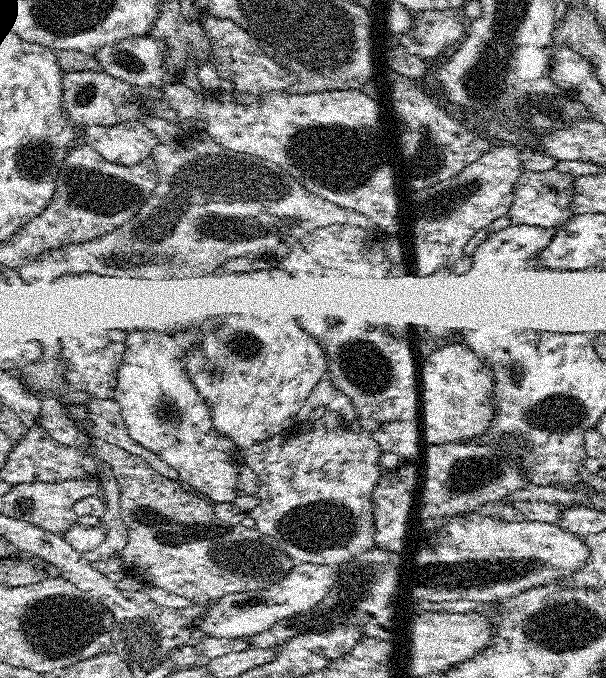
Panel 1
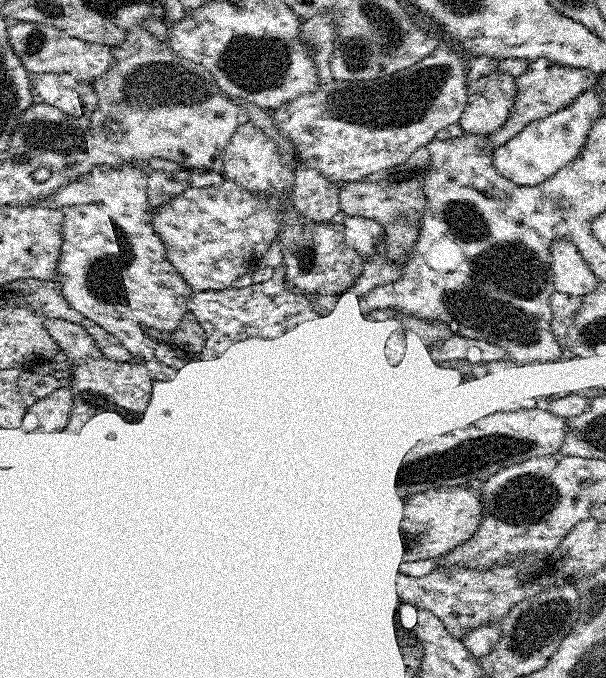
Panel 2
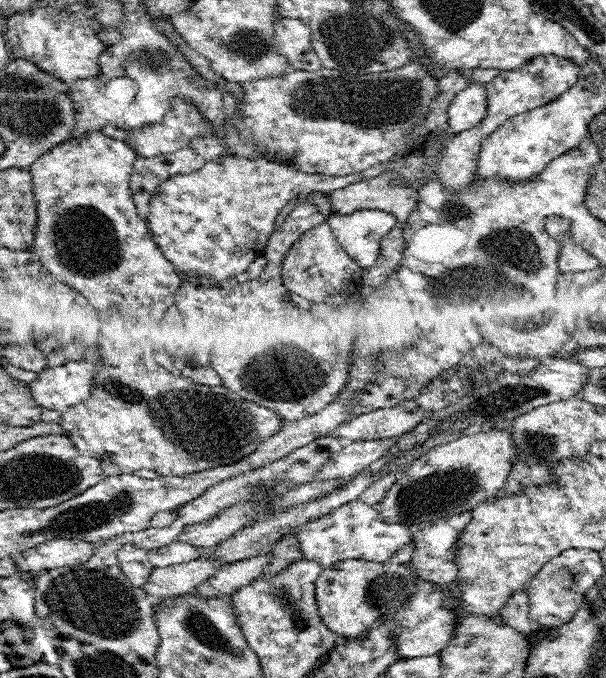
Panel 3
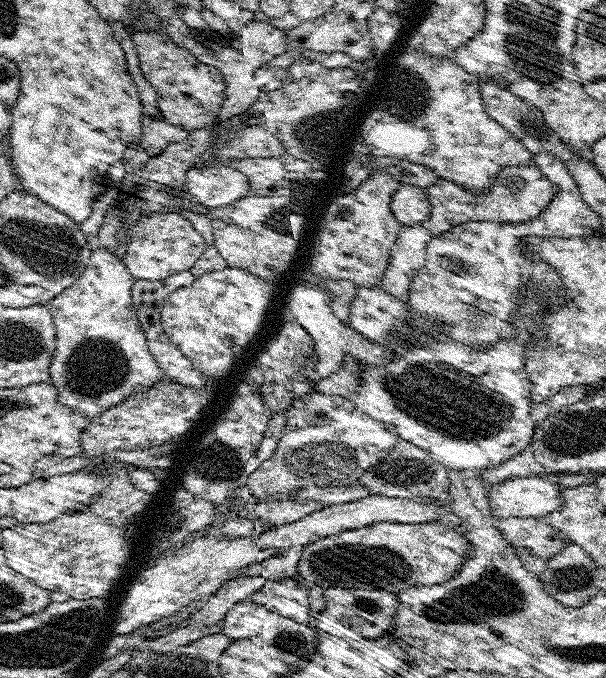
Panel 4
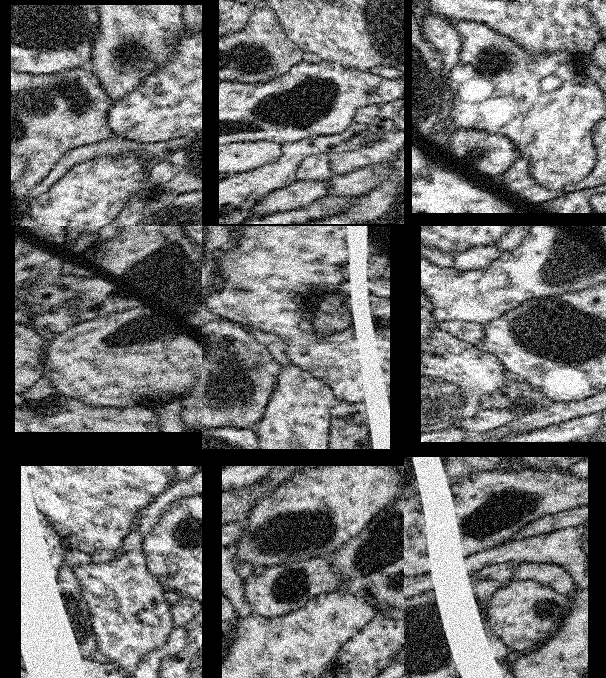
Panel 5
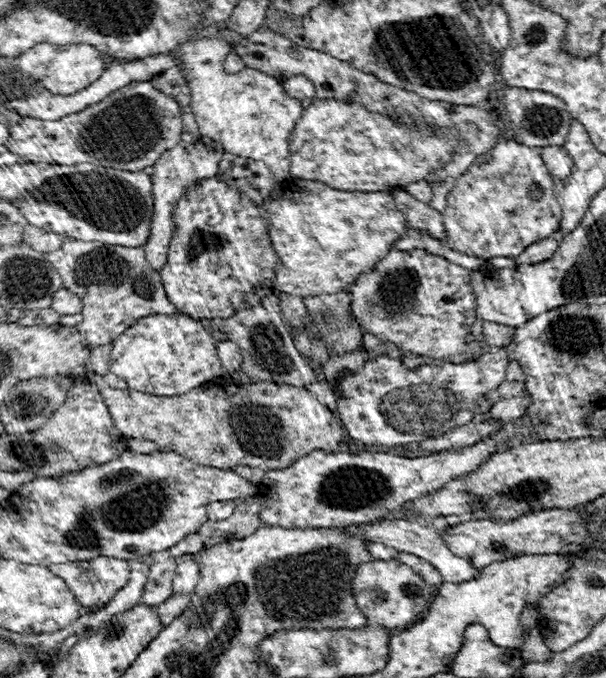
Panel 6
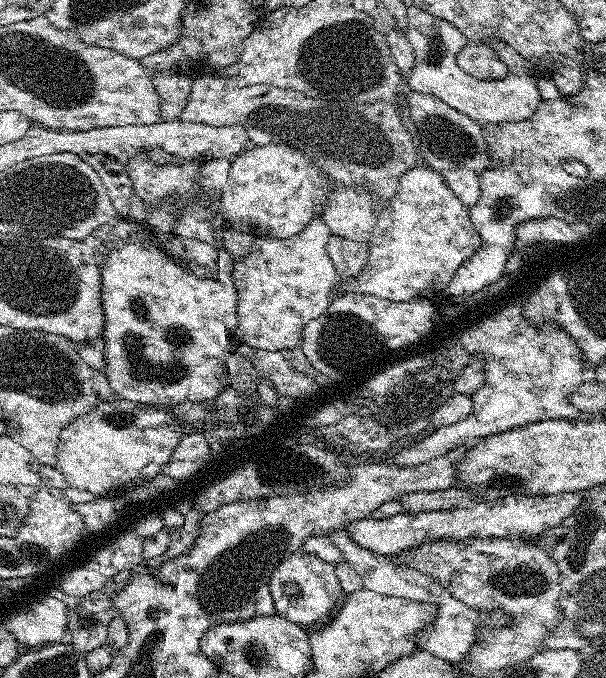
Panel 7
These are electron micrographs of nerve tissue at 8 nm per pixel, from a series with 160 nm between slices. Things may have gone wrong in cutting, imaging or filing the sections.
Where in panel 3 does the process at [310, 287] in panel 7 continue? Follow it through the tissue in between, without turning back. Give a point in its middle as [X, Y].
[214, 227]

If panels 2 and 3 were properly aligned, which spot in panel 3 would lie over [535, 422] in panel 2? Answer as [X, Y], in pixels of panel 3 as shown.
[539, 372]

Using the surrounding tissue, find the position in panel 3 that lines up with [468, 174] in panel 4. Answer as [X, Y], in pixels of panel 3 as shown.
[509, 69]

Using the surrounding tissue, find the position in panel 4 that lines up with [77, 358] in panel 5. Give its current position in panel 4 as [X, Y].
[233, 236]

